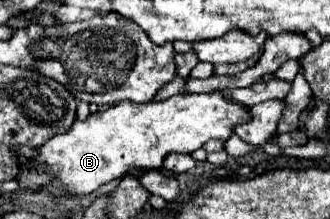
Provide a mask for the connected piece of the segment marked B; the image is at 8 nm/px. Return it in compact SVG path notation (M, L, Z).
M208 92L208 94L178 94L166 100L158 100L158 102L146 102L146 104L136 104L136 102L118 102L102 112L90 114L84 122L76 120L74 126L66 132L66 134L58 134L54 138L50 138L44 146L40 146L40 156L36 158L36 162L40 162L42 166L38 166L36 170L32 170L30 174L20 174L20 190L36 190L40 186L52 184L56 176L58 182L62 182L64 186L64 194L90 194L96 188L100 188L106 182L112 180L120 180L128 174L130 168L160 168L162 160L172 154L172 152L184 152L190 154L198 148L202 148L204 142L208 140L228 140L234 134L234 126L242 124L250 118L250 108L240 104L240 102L232 102L224 98L224 92Z

